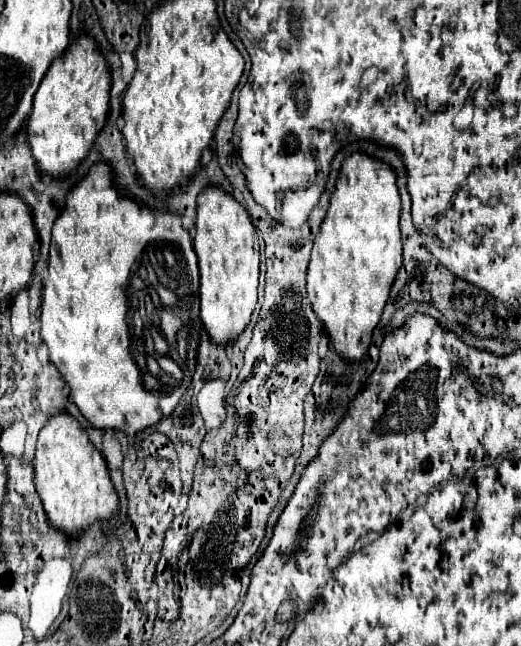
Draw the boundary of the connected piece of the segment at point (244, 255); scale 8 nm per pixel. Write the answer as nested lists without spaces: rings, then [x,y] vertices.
[[[208,185],[198,195],[194,237],[199,273],[200,317],[214,343],[232,343],[244,331],[258,299],[258,235],[248,211],[218,185]]]

